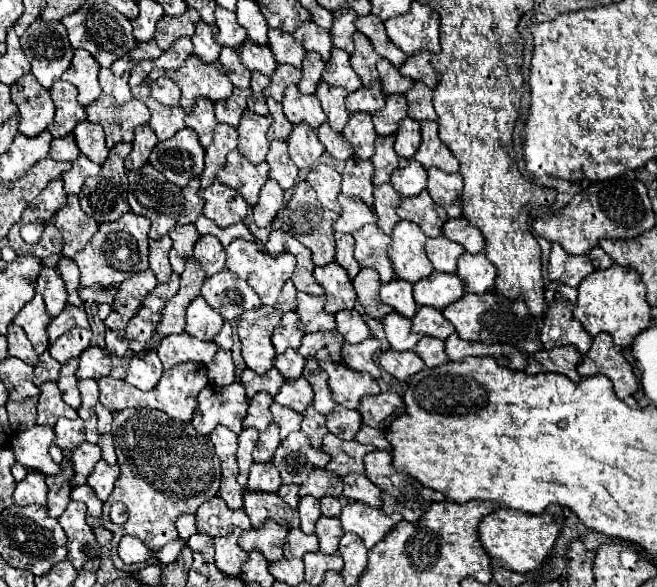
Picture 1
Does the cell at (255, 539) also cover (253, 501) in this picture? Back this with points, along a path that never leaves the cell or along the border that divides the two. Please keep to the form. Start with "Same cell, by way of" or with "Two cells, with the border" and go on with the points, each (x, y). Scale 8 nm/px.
Two cells, with the border (253, 529), (263, 528), (265, 521), (272, 519), (275, 520), (280, 526), (287, 528), (289, 531)

